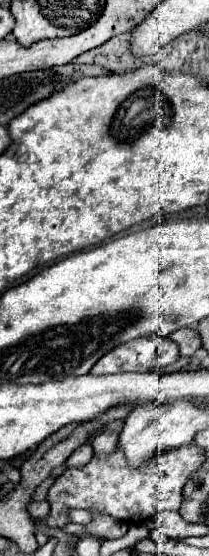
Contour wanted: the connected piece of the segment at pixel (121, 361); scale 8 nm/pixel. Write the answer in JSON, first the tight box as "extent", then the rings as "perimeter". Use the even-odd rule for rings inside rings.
{"extent":[93,336,179,374],"perimeter":[[[143,336],[107,352],[93,368],[93,374],[151,372],[179,360],[179,348],[171,338]]]}

